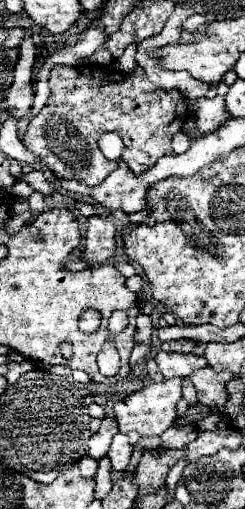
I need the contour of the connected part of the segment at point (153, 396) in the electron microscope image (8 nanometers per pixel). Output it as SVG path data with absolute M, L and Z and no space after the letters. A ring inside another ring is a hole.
M171 378L165 380L161 384L151 384L141 388L139 392L133 392L131 396L119 400L113 406L115 418L119 422L119 430L123 434L129 432L137 432L139 436L161 436L177 418L177 402L181 398L181 380L179 378Z

